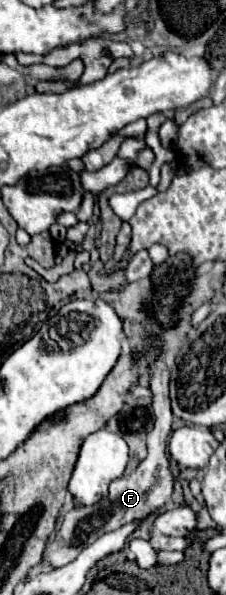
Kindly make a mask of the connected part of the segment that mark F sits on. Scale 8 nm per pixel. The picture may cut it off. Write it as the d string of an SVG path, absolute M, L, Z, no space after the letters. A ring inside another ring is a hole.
M155 358L151 366L151 390L153 390L153 410L155 410L155 428L147 434L147 458L137 466L137 470L131 476L117 478L109 486L109 496L99 500L91 506L75 506L71 512L65 514L63 526L57 532L55 540L47 544L45 560L59 568L69 562L73 562L83 546L89 546L97 538L101 538L107 532L113 532L121 528L123 524L129 524L133 520L146 518L157 508L165 506L167 500L173 496L173 474L171 474L171 462L167 454L167 440L171 436L171 424L173 424L173 412L171 412L171 400L169 400L169 374L165 372L165 358Z

